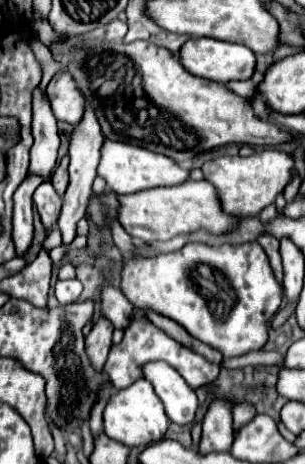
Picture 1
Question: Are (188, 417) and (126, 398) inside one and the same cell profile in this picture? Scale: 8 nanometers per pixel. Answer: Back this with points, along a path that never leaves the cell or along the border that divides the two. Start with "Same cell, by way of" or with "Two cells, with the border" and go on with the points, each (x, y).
Two cells, with the border (144, 378), (153, 385), (157, 397), (163, 402), (165, 413), (169, 417), (170, 422)

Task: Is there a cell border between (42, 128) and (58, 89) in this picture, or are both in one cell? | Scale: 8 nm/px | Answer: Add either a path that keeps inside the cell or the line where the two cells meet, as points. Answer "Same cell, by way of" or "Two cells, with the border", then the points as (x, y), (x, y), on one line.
Two cells, with the border (46, 93), (46, 96), (49, 98), (51, 109), (53, 110), (53, 115), (55, 116), (55, 119), (58, 121)

